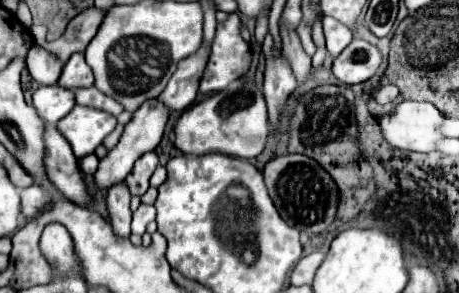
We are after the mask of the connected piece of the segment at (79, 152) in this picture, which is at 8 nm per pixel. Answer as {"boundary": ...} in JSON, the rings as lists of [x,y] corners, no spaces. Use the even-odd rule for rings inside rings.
{"boundary":[[[75,105],[71,113],[57,123],[57,129],[69,141],[75,157],[85,157],[103,143],[103,139],[115,129],[115,125],[117,119],[113,115]]]}

